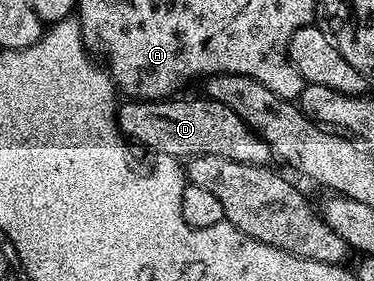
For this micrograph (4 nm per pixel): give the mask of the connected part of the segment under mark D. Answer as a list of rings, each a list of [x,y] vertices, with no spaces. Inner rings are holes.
[[[172,97],[170,99],[145,99],[142,101],[123,101],[118,104],[115,120],[124,140],[136,139],[143,147],[148,147],[155,155],[172,155],[174,159],[186,161],[195,158],[196,155],[212,155],[213,157],[225,157],[229,161],[241,161],[245,165],[259,165],[266,167],[272,162],[273,156],[269,145],[256,131],[229,105],[225,105],[216,99],[200,97],[200,99],[179,99],[183,97]]]

